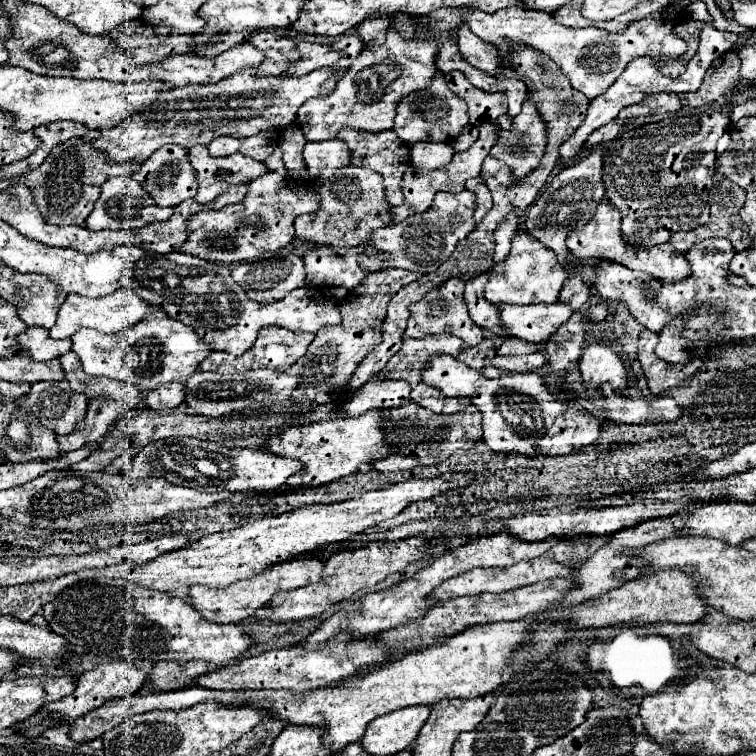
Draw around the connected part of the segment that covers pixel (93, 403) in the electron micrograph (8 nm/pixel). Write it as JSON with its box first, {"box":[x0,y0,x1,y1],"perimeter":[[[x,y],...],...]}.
{"box":[58,352,142,452],"perimeter":[[[68,352],[66,356],[62,356],[60,362],[62,362],[62,368],[66,372],[66,380],[70,382],[72,390],[88,396],[88,414],[86,414],[86,418],[70,434],[58,436],[58,444],[60,444],[62,452],[72,452],[72,450],[78,450],[80,446],[84,446],[86,442],[100,440],[104,434],[108,434],[108,430],[116,424],[116,420],[120,420],[120,416],[134,410],[142,402],[142,394],[130,384],[116,382],[116,380],[106,380],[102,376],[86,376],[84,370],[82,370],[80,358],[74,352]]]}

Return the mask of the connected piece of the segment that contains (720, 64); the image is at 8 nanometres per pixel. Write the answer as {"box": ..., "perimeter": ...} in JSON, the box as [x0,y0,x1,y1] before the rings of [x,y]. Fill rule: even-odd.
{"box":[681,52,740,108],"perimeter":[[[726,52],[719,60],[708,68],[700,92],[690,92],[681,96],[684,105],[691,108],[698,108],[712,104],[718,100],[726,90],[734,86],[734,80],[740,70],[740,60],[734,52]]]}

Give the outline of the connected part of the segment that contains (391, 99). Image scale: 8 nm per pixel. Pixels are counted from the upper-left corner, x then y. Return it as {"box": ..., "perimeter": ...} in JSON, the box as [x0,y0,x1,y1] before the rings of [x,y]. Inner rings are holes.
{"box":[296,28,438,142],"perimeter":[[[388,28],[384,44],[366,46],[360,52],[360,56],[352,62],[352,68],[348,68],[348,72],[342,76],[342,80],[338,80],[332,94],[328,94],[324,98],[312,98],[304,106],[300,106],[296,122],[302,128],[306,140],[322,142],[322,140],[336,138],[336,134],[344,126],[350,126],[356,130],[368,130],[368,132],[380,132],[380,130],[392,128],[392,122],[396,116],[396,104],[402,98],[406,98],[410,92],[430,86],[430,82],[436,74],[436,66],[434,66],[436,54],[438,54],[438,38],[428,36],[426,32],[416,32],[416,36],[412,36],[412,38],[402,38],[402,34],[396,28]]]}

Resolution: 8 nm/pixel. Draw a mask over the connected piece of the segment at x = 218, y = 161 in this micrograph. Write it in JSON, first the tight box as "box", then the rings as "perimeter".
{"box":[188,146,270,204],"perimeter":[[[192,146],[188,158],[198,174],[200,186],[194,200],[200,204],[210,204],[232,184],[248,184],[270,172],[262,162],[248,156],[232,154],[226,158],[214,158],[208,154],[206,146]]]}

